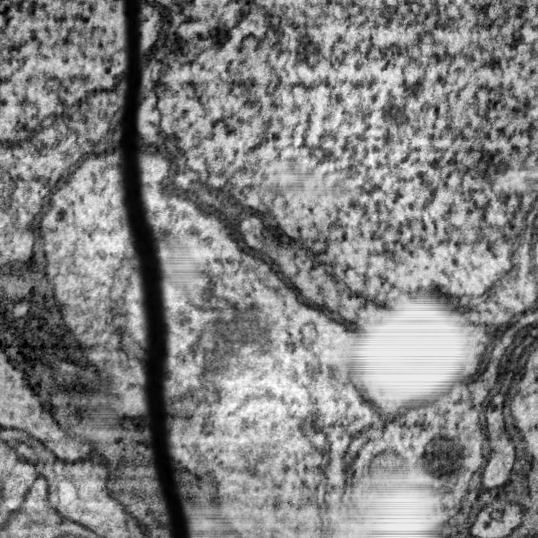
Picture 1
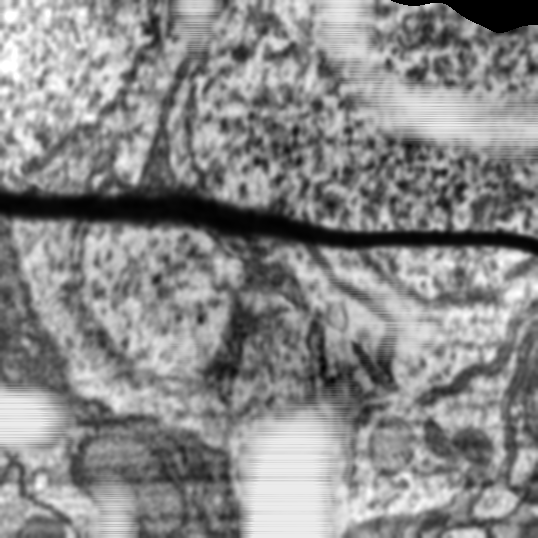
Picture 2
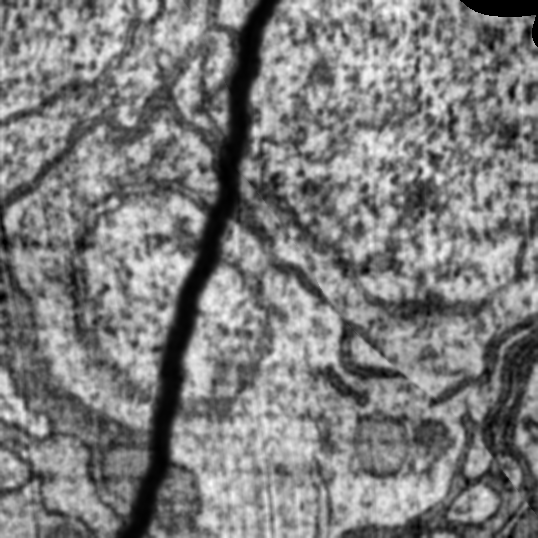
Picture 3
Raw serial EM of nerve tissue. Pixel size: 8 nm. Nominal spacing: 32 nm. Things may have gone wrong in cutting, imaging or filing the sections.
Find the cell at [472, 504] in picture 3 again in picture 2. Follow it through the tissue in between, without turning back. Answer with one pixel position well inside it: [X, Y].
[501, 499]

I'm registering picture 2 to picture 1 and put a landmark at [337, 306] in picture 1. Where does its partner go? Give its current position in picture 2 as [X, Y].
[365, 290]

